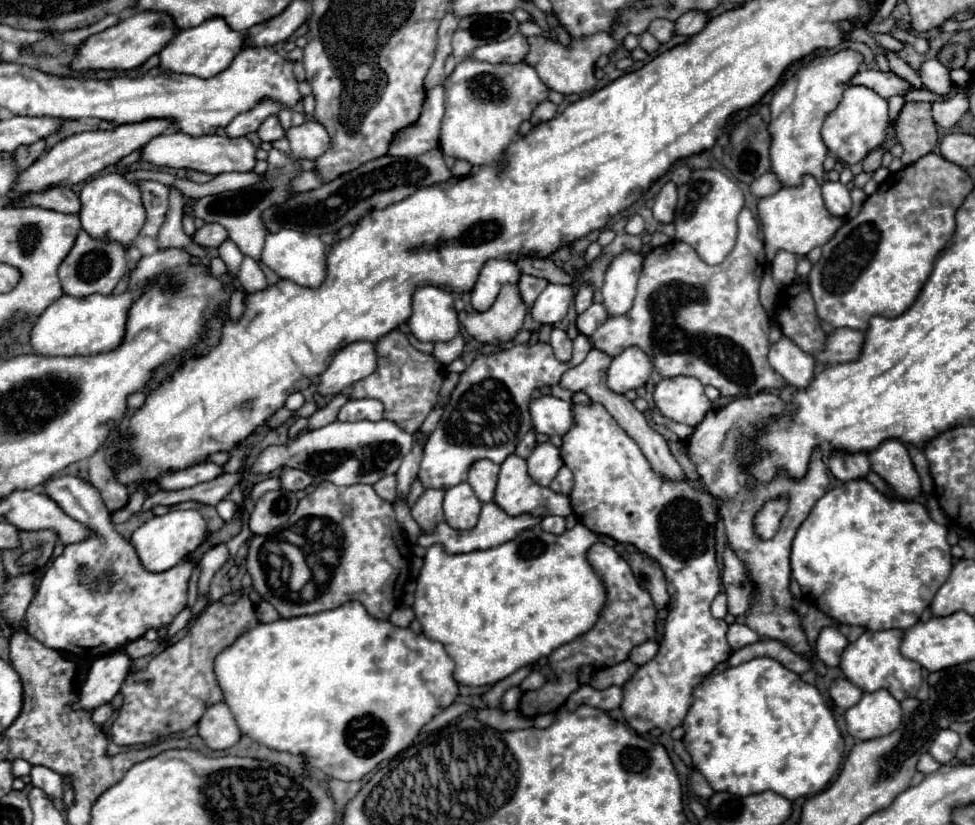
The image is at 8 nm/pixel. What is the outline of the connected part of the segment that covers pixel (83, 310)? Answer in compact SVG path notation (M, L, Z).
M135 286L121 294L91 294L85 298L75 296L61 296L55 300L37 320L31 330L31 346L37 354L47 356L93 356L99 352L111 352L119 348L123 342L123 332L127 324L127 312L135 300L147 290L149 286Z

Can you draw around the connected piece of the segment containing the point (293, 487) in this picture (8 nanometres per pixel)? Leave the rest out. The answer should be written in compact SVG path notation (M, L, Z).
M285 468L279 472L279 482L281 482L281 488L283 490L291 490L291 492L297 492L297 490L303 490L311 484L311 476L303 470L295 470L295 468Z

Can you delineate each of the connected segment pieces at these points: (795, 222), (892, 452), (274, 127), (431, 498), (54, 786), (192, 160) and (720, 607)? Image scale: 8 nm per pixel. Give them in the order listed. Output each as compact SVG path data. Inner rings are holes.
M803 176L801 186L783 186L775 194L759 198L757 214L763 226L767 260L773 260L777 250L787 250L797 256L805 256L811 248L823 246L827 240L831 240L835 230L843 224L841 218L831 216L823 206L821 186L813 176Z
M885 440L877 450L869 452L871 470L877 472L899 498L919 500L923 496L921 478L909 458L909 452L901 440Z
M269 116L269 118L261 124L261 128L259 128L257 132L259 132L259 136L261 136L263 142L275 142L275 140L279 140L279 138L285 136L285 130L283 130L283 126L279 124L279 118L277 118L277 116Z
M425 490L425 494L411 508L413 520L425 534L431 534L443 522L443 490Z
M33 766L31 770L31 784L41 788L45 792L47 798L55 800L55 798L63 798L63 776L45 768L45 766Z
M171 132L155 136L143 148L143 160L157 164L157 166L171 166L171 168L187 168L205 174L223 174L223 172L251 172L255 166L255 146L247 138L229 138L229 136L187 136L183 132Z
M719 592L717 598L713 600L713 604L711 604L711 614L713 614L715 618L725 618L725 614L727 614L727 596L723 596L723 592Z

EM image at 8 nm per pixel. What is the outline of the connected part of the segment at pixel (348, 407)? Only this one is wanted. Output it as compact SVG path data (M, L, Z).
M347 400L339 410L341 422L359 422L359 420L381 420L383 404L379 400Z

